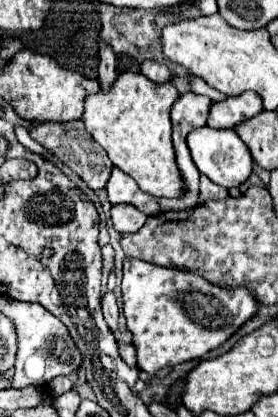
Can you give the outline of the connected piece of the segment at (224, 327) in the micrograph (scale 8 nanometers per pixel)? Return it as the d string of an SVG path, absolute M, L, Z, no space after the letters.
M123 261L123 313L137 347L137 367L155 375L163 367L195 361L225 343L257 313L257 301L245 289L221 289L201 275L167 269L147 261Z

